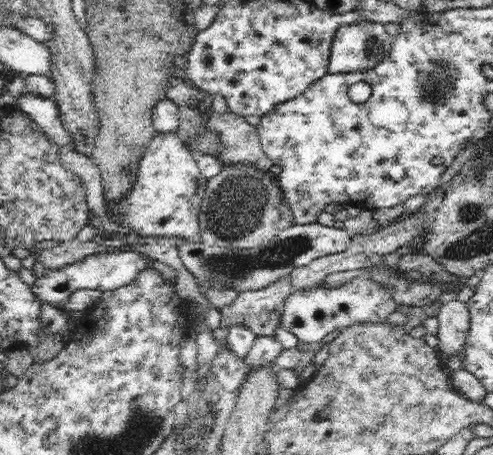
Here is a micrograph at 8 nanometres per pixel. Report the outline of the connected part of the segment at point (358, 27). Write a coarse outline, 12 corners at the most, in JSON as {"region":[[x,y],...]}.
{"region":[[360,21],[333,35],[327,74],[374,70],[389,55],[384,25]]}

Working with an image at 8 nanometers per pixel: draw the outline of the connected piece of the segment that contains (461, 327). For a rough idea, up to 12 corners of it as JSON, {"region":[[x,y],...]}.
{"region":[[467,302],[443,304],[438,349],[442,357],[465,346],[471,322]]}

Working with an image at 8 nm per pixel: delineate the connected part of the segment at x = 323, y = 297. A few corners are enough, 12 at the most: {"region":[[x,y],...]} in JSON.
{"region":[[356,275],[292,294],[282,327],[317,343],[400,308],[390,284]]}

